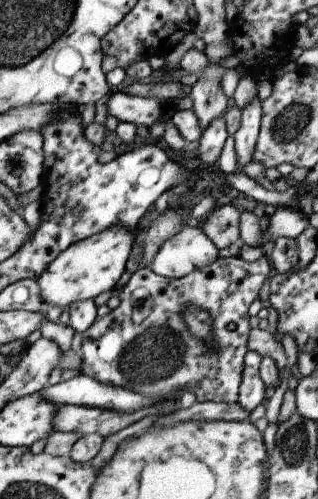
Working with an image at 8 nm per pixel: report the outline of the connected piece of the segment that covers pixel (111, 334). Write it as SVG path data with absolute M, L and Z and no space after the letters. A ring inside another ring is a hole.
M263 255L254 262L244 262L238 257L217 257L211 264L192 270L185 277L176 279L156 275L147 266L136 270L119 296L120 306L106 316L99 317L82 334L82 373L97 378L99 382L147 396L172 393L176 394L178 400L184 390L188 390L194 393L197 402L237 402L243 357L248 350L247 339L250 332L248 308L253 300L257 300L262 283L272 273L271 264ZM186 305L196 305L209 313L215 335L212 347L206 349L205 345L196 341L189 331L186 331L185 323L181 320L181 311Z

